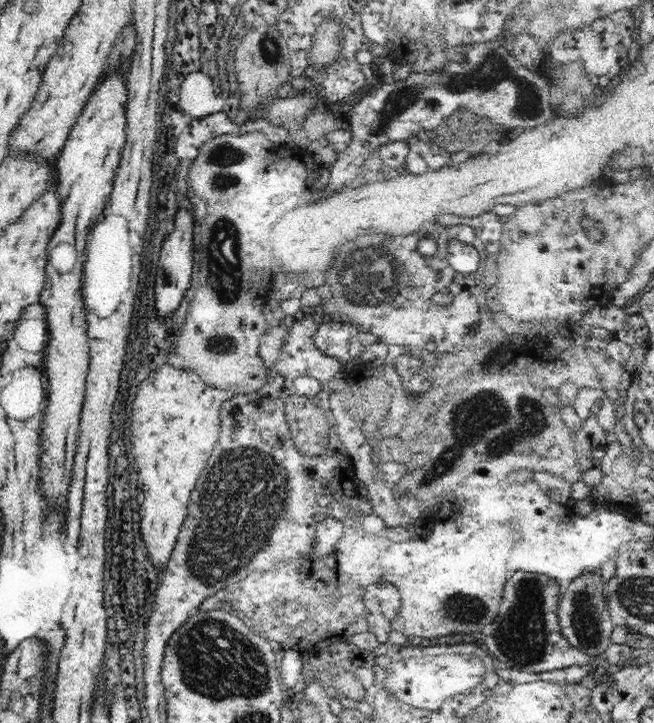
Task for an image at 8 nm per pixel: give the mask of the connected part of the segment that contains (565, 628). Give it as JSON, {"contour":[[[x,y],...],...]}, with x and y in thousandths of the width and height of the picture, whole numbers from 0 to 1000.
{"contour":[[[901,791],[876,802],[858,816],[852,834],[852,856],[856,878],[870,888],[872,893],[887,899],[899,909],[920,913],[936,887],[945,882],[945,874],[928,844],[925,827],[927,797],[917,791]]]}

